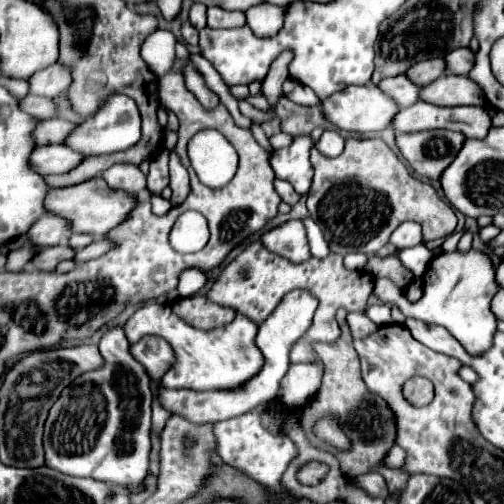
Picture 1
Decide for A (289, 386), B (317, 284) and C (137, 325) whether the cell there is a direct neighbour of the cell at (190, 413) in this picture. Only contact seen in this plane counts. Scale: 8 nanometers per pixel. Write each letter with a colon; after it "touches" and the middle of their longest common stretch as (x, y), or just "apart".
A: touches (281, 380)
B: touches (287, 294)
C: touches (230, 389)

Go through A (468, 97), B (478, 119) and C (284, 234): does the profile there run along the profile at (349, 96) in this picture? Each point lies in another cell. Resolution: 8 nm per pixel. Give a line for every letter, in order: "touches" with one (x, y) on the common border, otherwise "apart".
A: apart
B: touches (392, 117)
C: apart

